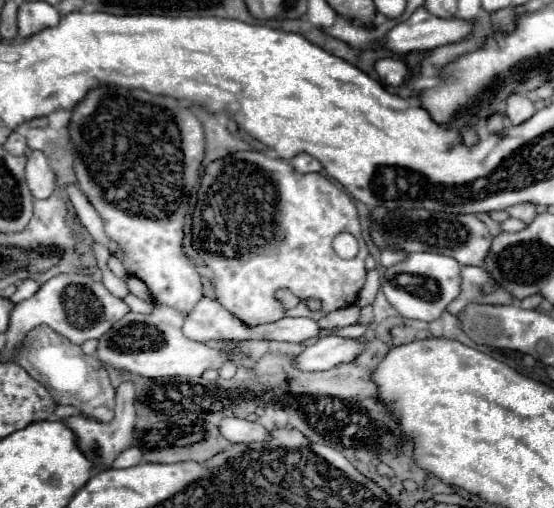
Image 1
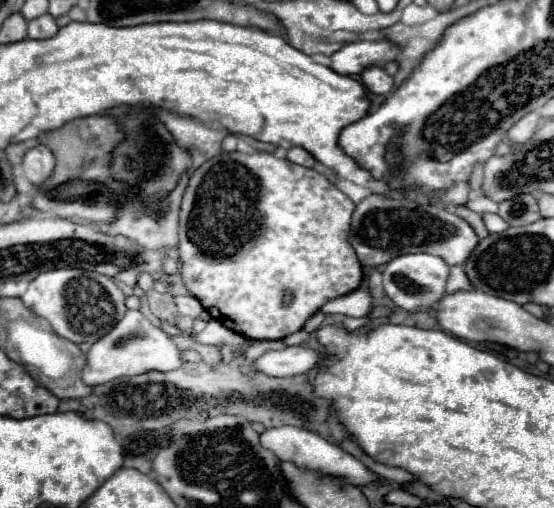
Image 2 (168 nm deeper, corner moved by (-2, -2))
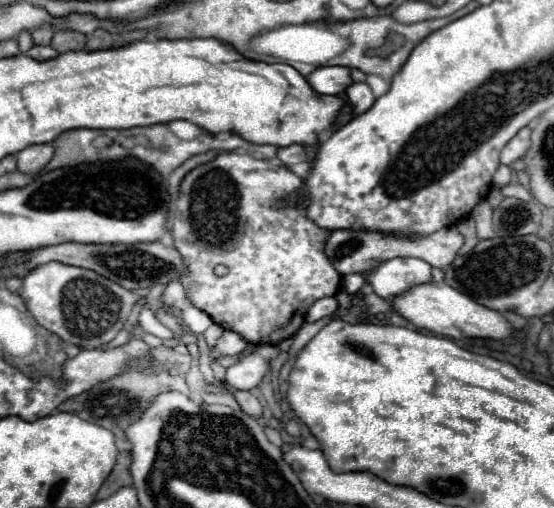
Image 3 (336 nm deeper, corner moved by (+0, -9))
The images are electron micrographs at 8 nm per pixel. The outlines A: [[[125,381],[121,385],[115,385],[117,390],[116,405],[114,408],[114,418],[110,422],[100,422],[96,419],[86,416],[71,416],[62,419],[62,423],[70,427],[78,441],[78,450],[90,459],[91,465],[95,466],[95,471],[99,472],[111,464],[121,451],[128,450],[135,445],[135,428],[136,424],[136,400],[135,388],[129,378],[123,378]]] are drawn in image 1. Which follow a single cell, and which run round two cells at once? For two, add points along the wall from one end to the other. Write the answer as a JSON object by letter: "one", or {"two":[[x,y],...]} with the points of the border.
{"A":"one"}

